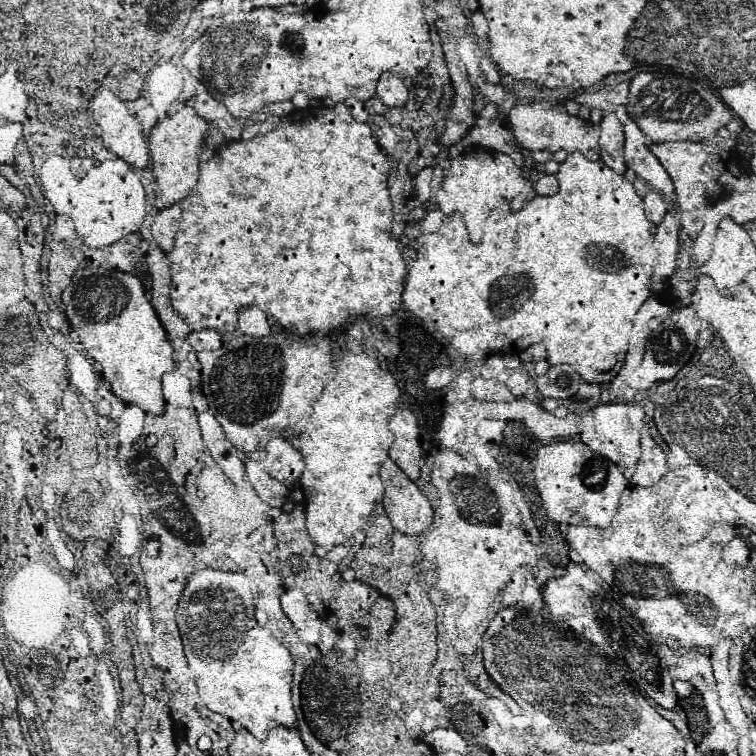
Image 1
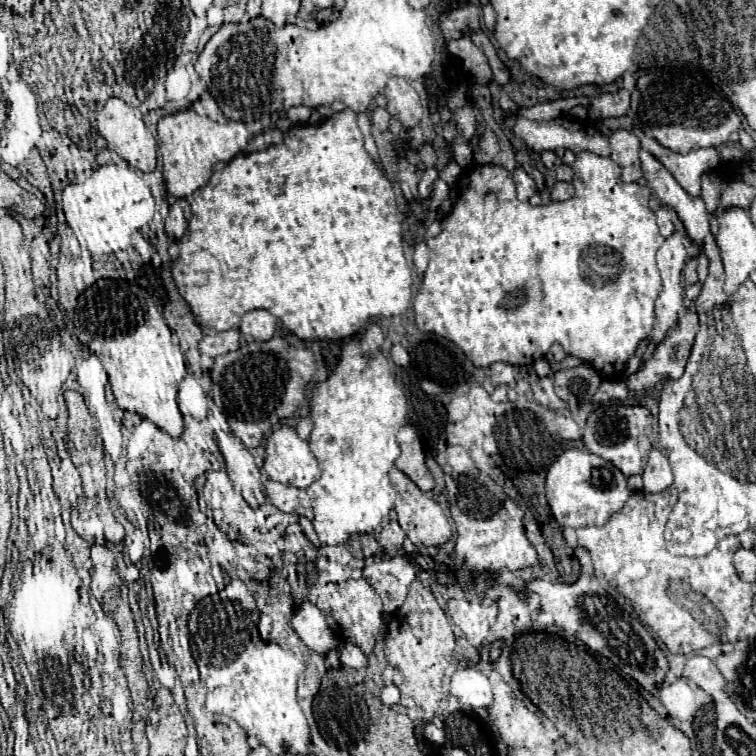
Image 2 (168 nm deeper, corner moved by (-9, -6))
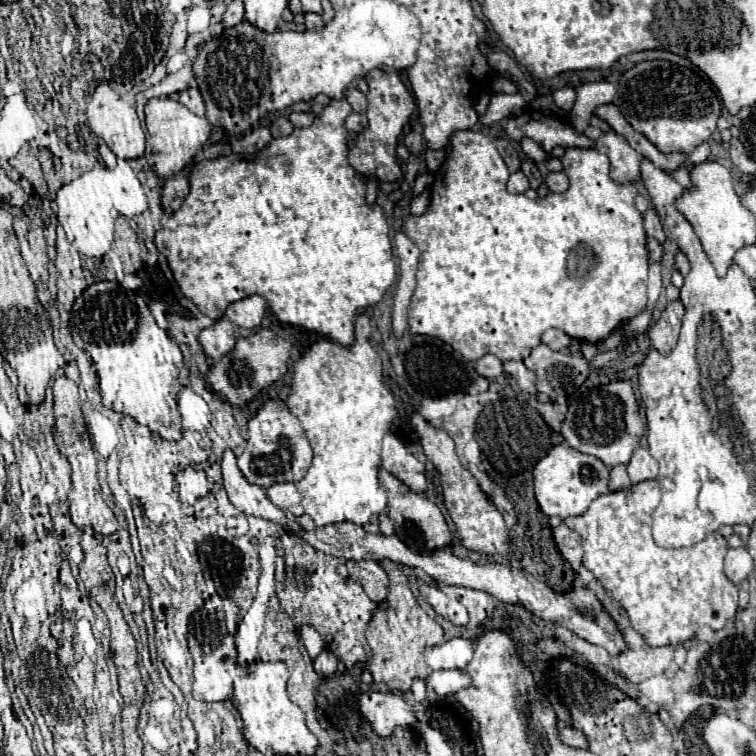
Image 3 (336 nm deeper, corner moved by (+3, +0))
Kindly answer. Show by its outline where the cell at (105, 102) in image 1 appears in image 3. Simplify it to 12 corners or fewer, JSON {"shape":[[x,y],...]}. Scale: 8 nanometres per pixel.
{"shape":[[108,85],[88,103],[94,135],[122,159],[144,155],[136,107]]}

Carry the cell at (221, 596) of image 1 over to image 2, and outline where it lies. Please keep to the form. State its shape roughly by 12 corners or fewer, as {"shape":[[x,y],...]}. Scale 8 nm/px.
{"shape":[[240,579],[188,627],[206,709],[308,755],[302,661],[262,641]]}

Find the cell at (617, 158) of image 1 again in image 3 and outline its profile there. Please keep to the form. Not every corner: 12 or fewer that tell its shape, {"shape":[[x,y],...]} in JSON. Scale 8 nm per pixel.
{"shape":[[614,131],[596,149],[610,159],[610,177],[630,183],[640,177],[640,155]]}

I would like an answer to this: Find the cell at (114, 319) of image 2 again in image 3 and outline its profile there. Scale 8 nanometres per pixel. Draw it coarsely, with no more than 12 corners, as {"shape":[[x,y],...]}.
{"shape":[[88,285],[70,331],[104,407],[182,437],[180,347],[144,299]]}

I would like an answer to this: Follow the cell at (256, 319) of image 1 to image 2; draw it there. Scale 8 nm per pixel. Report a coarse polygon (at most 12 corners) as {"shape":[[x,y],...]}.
{"shape":[[266,309],[248,311],[240,331],[256,341],[268,341],[276,331],[276,317]]}

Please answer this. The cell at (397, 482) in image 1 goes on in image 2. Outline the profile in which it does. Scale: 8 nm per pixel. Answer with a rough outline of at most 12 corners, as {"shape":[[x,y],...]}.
{"shape":[[400,469],[396,513],[418,547],[444,545],[452,527],[436,501]]}

